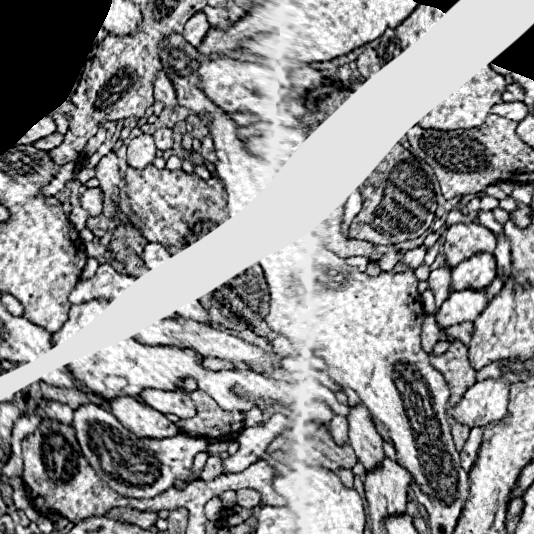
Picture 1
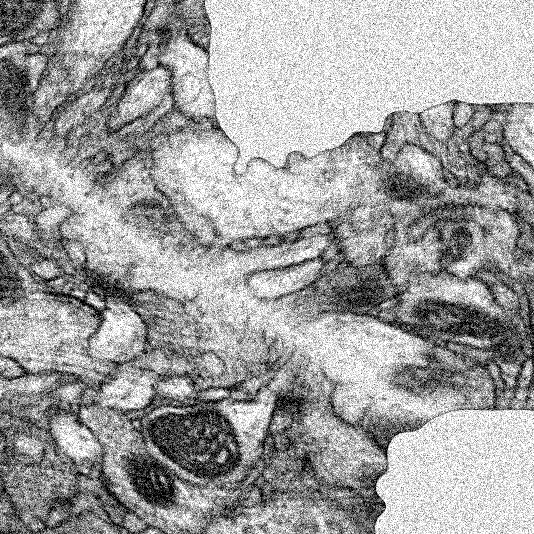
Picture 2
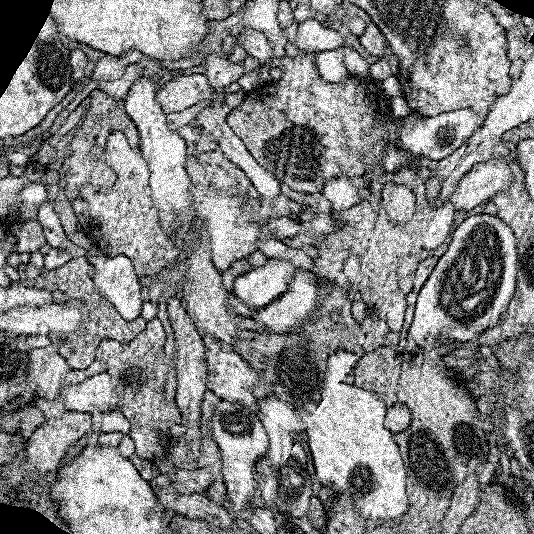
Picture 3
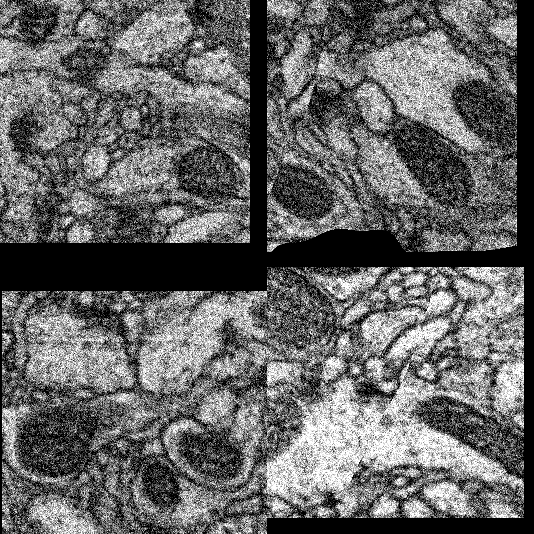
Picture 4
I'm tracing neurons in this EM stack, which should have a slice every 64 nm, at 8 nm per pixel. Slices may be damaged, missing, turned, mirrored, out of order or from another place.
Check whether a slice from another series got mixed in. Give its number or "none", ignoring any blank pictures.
none

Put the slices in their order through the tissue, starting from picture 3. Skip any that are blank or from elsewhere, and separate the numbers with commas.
3, 2, 1, 4

